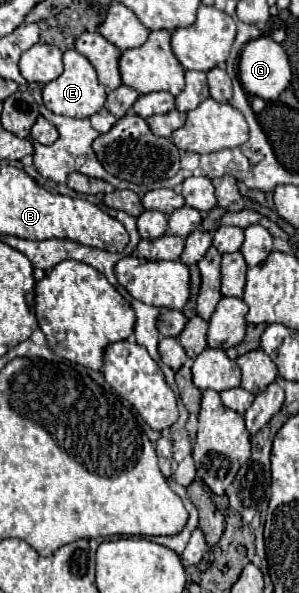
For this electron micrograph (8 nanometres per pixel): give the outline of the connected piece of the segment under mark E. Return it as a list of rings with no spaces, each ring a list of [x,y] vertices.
[[[66,50],[64,52],[64,72],[48,82],[42,90],[44,106],[52,110],[58,116],[70,116],[70,118],[90,118],[92,114],[100,112],[106,102],[106,86],[100,84],[96,70],[88,62],[86,56],[82,56],[76,50]]]

